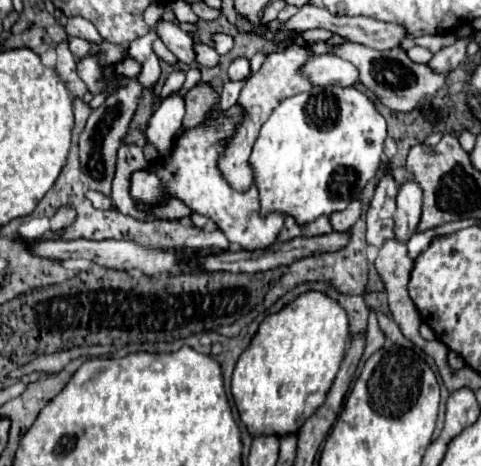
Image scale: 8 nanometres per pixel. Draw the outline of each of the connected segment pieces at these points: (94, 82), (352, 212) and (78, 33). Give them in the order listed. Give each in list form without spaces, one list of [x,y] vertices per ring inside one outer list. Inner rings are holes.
[[[86,57],[86,59],[80,59],[78,61],[78,75],[80,79],[88,85],[88,89],[92,93],[100,93],[102,89],[106,89],[106,85],[116,77],[114,73],[106,77],[106,81],[102,81],[102,67],[98,65],[98,59],[96,57]]]
[[[352,199],[352,203],[344,211],[332,213],[330,215],[330,223],[332,223],[334,231],[348,231],[360,219],[360,209],[362,209],[362,201],[360,199]]]
[[[70,17],[68,23],[66,23],[66,33],[70,37],[82,37],[82,39],[88,39],[88,41],[94,41],[94,43],[102,43],[102,37],[100,33],[96,31],[96,27],[86,21],[86,19],[80,19],[80,17]]]

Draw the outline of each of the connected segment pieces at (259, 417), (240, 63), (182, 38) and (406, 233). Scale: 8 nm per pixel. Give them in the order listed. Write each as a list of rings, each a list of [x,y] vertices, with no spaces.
[[[306,291],[278,313],[268,315],[246,351],[240,355],[232,375],[232,397],[240,411],[242,423],[252,435],[286,435],[296,433],[304,421],[324,403],[326,393],[340,369],[350,341],[350,323],[346,309],[322,291]]]
[[[238,57],[232,61],[230,69],[228,69],[228,77],[230,79],[246,79],[250,75],[250,61],[246,57]]]
[[[160,19],[154,27],[152,27],[156,33],[158,33],[158,39],[162,39],[162,43],[182,61],[182,63],[194,63],[194,51],[192,51],[192,37],[188,33],[184,33],[178,25],[170,23],[170,21],[164,21]]]
[[[406,181],[398,189],[398,209],[394,213],[396,239],[408,241],[416,233],[416,223],[420,221],[422,207],[422,189],[416,181]]]

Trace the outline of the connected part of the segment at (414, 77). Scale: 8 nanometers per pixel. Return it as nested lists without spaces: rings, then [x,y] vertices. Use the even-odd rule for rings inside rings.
[[[324,41],[310,43],[310,47],[318,55],[324,55],[324,53],[332,55],[334,53],[334,55],[354,63],[358,67],[358,71],[360,71],[360,83],[364,83],[392,111],[408,113],[418,105],[418,101],[422,97],[434,95],[436,91],[440,91],[446,85],[446,73],[436,73],[428,65],[414,63],[408,57],[408,53],[404,49],[400,49],[400,47],[394,47],[394,49],[388,49],[388,51],[376,51],[376,49],[364,47],[360,43],[350,43],[350,41],[344,43],[344,47],[336,47],[336,51],[332,51],[332,47],[328,47]]]

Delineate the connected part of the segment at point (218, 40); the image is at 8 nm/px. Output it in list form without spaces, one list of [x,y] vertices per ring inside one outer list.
[[[214,35],[214,49],[224,55],[232,49],[232,37],[230,35]]]

